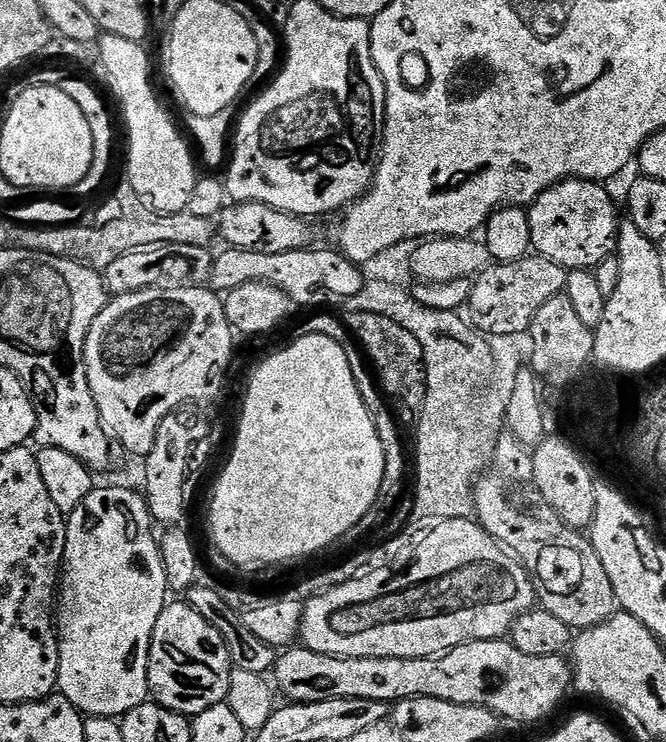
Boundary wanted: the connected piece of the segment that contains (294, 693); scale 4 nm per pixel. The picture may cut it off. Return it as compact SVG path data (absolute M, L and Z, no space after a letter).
M501 638L499 640L475 640L474 642L470 642L469 644L463 644L462 646L458 646L457 648L451 648L449 652L445 652L438 656L427 656L426 658L382 658L379 660L378 658L342 658L341 656L327 656L326 654L318 654L317 652L311 652L308 648L303 646L293 646L283 654L277 655L276 657L276 666L274 669L274 677L276 676L276 684L275 687L278 689L280 687L280 692L284 695L284 698L287 698L289 701L295 702L297 704L305 704L306 702L326 702L330 698L374 698L378 702L386 702L387 704L391 705L393 702L399 702L402 700L413 700L416 696L421 696L422 698L438 698L442 702L454 702L455 704L477 704L480 708L489 708L492 712L495 712L497 717L503 718L504 716L508 720L521 720L524 724L532 724L535 720L544 720L547 718L548 715L551 714L552 711L555 710L556 707L559 706L560 703L564 700L564 695L567 694L568 688L569 692L570 689L573 687L572 683L572 669L570 667L569 661L565 659L563 655L558 656L551 656L550 658L530 658L530 654L522 654L522 650L518 650L515 648L512 643L510 643L507 639Z

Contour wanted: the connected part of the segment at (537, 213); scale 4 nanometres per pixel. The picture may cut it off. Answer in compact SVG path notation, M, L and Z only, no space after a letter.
M560 180L554 186L550 186L544 191L534 203L527 209L528 221L530 222L530 234L532 235L532 247L537 253L546 258L550 258L554 262L561 264L563 268L574 269L574 268L586 268L589 270L595 270L597 266L603 262L606 257L613 255L616 251L616 238L620 235L621 221L616 220L616 204L612 201L612 196L607 192L603 183L594 180Z

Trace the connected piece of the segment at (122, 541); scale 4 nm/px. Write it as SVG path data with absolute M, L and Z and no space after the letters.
M93 487L82 506L66 516L68 529L64 567L58 585L58 603L54 609L56 635L60 637L56 683L59 695L88 716L122 718L150 696L148 651L158 614L162 614L170 589L160 557L158 536L152 533L152 513L148 511L147 499L136 492L128 488Z

